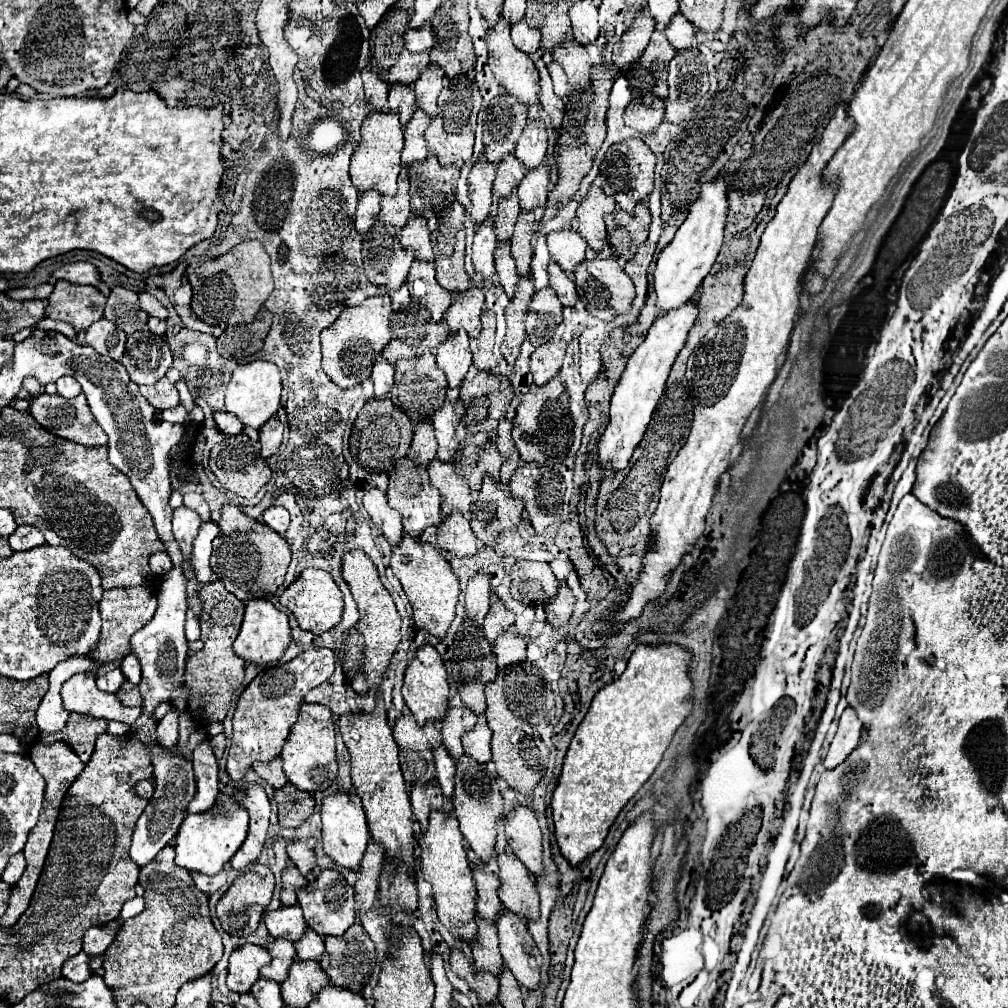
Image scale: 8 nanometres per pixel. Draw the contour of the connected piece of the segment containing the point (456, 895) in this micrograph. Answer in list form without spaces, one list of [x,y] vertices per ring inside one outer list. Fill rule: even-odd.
[[[448,808],[432,810],[428,828],[420,834],[418,840],[422,854],[422,874],[424,880],[432,884],[434,890],[434,904],[440,922],[456,936],[470,942],[476,936],[476,888],[472,880],[472,870],[466,858],[466,850],[462,846],[462,832],[458,828],[458,818],[448,812]]]

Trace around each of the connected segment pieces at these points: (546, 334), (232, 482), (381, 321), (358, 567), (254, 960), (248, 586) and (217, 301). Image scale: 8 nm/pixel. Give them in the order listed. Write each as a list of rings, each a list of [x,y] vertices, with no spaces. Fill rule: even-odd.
[[[542,288],[534,292],[530,298],[530,306],[526,312],[526,336],[534,346],[546,344],[546,340],[552,338],[556,326],[562,322],[562,304],[552,292],[552,288]]]
[[[244,428],[242,434],[238,436],[228,436],[224,442],[216,444],[210,450],[210,470],[218,478],[218,482],[230,490],[240,494],[242,498],[254,498],[256,492],[270,480],[272,472],[266,464],[266,460],[260,456],[260,440],[258,440],[258,430],[254,428]]]
[[[376,294],[366,298],[360,306],[344,308],[338,320],[322,332],[322,368],[340,388],[348,388],[370,378],[372,364],[390,342],[390,314],[392,304],[388,294]]]
[[[352,550],[342,556],[342,578],[346,580],[350,594],[358,606],[358,622],[342,634],[342,648],[338,652],[346,682],[362,696],[368,688],[382,682],[382,676],[390,664],[392,654],[400,642],[400,614],[394,606],[392,596],[382,586],[374,562],[362,550]]]
[[[244,944],[236,948],[230,956],[226,984],[234,992],[250,992],[252,984],[260,976],[260,968],[270,964],[270,954],[266,948],[256,944]]]
[[[224,504],[220,512],[220,534],[214,540],[214,550],[210,556],[214,574],[224,582],[226,590],[242,602],[250,598],[264,598],[266,594],[276,592],[278,586],[284,582],[284,574],[290,564],[288,542],[266,524],[246,516],[238,506]]]
[[[244,240],[236,244],[228,254],[212,258],[190,272],[190,286],[194,290],[192,310],[210,326],[234,326],[248,324],[262,308],[266,298],[274,290],[270,272],[270,256],[258,240]]]

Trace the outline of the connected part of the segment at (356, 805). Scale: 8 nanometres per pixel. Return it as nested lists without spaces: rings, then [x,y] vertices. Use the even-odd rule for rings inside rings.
[[[336,792],[322,800],[322,842],[324,852],[342,868],[358,870],[368,844],[368,822],[360,798],[354,792]]]

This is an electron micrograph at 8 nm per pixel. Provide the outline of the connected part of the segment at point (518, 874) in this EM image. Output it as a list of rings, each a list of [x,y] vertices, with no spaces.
[[[510,852],[498,854],[498,866],[500,866],[498,898],[502,900],[504,908],[522,918],[536,920],[540,916],[540,902],[536,886],[530,880],[528,868]]]

